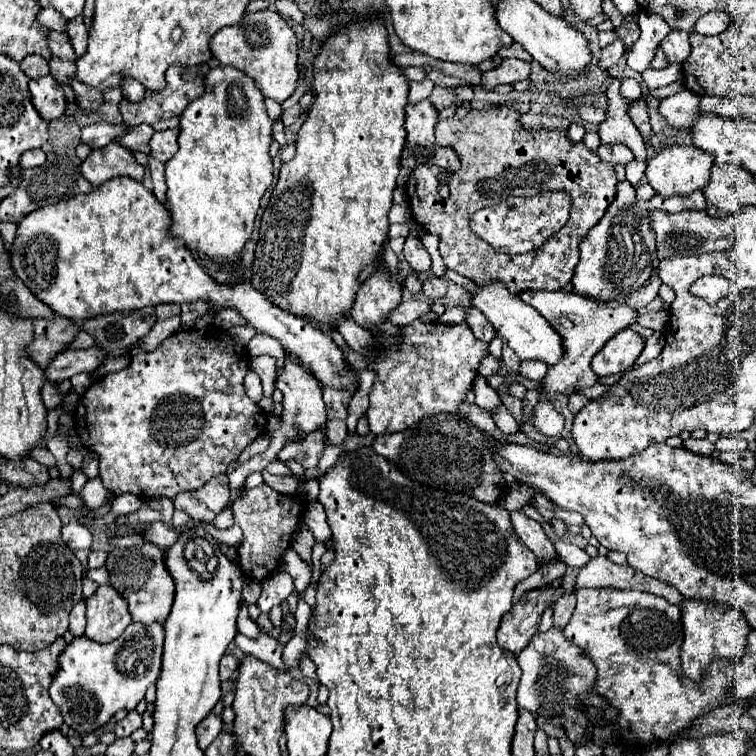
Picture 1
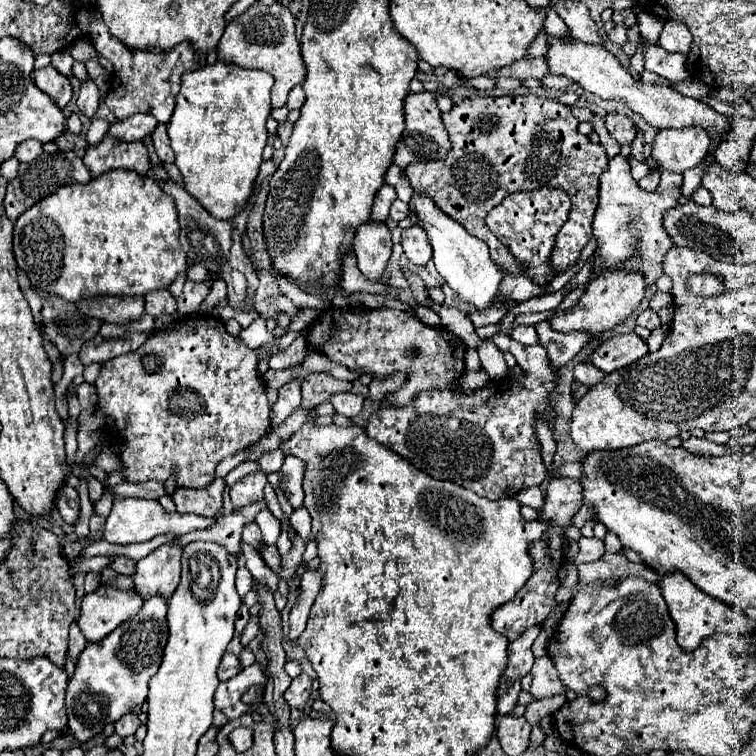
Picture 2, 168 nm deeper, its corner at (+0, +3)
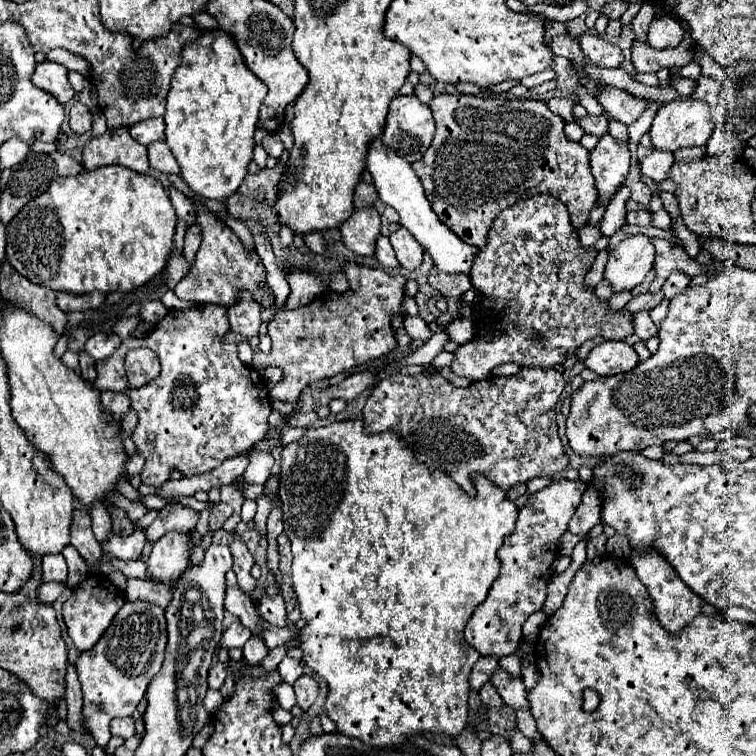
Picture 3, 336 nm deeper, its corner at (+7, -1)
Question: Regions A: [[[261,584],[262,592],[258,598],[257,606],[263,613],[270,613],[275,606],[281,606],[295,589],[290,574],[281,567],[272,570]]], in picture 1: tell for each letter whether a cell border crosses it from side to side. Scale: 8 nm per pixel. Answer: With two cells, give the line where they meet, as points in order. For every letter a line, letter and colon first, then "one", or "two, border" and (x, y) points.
A: one

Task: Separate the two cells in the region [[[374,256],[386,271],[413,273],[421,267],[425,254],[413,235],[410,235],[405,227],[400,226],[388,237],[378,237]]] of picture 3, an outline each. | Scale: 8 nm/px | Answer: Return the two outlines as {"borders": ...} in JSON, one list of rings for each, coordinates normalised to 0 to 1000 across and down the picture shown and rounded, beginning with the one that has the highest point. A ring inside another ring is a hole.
{"borders":[[[[529,299],[513,315],[533,360],[546,361],[549,356],[557,353],[562,336],[557,324],[546,315],[546,311],[541,310],[541,306],[536,304],[536,300]]],[[[508,311],[500,313],[495,339],[508,357],[516,358],[517,361],[530,361],[532,353],[528,349],[522,331],[517,325],[513,313]]]]}

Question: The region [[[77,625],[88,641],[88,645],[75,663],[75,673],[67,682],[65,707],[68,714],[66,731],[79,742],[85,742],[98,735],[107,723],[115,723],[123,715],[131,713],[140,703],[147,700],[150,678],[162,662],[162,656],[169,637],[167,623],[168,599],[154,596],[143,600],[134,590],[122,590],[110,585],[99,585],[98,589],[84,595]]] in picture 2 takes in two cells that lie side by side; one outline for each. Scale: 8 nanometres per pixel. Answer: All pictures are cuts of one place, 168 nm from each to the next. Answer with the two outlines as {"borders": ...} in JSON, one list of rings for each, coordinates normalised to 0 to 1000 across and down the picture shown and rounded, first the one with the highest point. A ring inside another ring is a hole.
{"borders":[[[[131,774],[130,779],[111,787],[108,803],[106,804],[106,817],[102,827],[111,843],[119,851],[136,848],[144,837],[153,833],[159,824],[168,823],[175,815],[180,813],[188,804],[190,794],[185,786],[177,780],[161,780],[147,776],[146,774]]],[[[204,788],[192,792],[180,813],[168,819],[168,823],[159,824],[159,828],[144,837],[136,848],[119,851],[114,853],[111,861],[106,862],[99,877],[99,890],[89,902],[89,914],[86,914],[86,935],[90,944],[87,967],[104,981],[116,980],[132,971],[142,956],[152,956],[163,946],[173,943],[180,933],[194,926],[198,897],[212,884],[224,843],[222,800],[222,792],[216,790]]]]}

